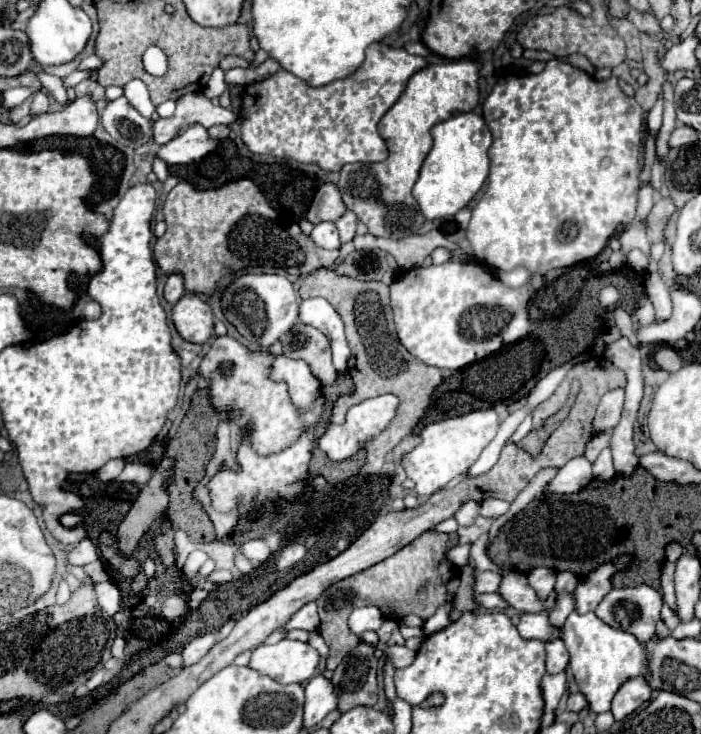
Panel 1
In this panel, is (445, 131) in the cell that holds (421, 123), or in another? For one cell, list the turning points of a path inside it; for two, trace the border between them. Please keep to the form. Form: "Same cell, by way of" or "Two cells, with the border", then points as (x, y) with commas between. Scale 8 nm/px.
Two cells, with the border (418, 180), (422, 164), (433, 146), (430, 130), (436, 124), (449, 120), (452, 116), (457, 116), (463, 113), (463, 111), (471, 112), (476, 110)

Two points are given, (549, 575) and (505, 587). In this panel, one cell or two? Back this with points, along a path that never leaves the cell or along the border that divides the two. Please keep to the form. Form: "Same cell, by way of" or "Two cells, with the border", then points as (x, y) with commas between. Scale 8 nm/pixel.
Two cells, with the border (528, 574), (527, 579), (530, 586), (540, 598), (547, 598), (549, 593), (555, 589)

